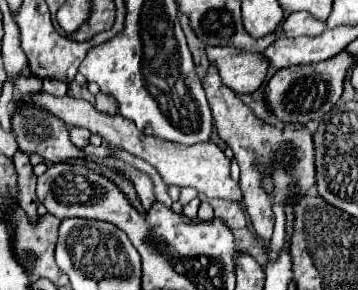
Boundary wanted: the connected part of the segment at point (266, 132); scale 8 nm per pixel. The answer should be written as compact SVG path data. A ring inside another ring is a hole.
M210 63L206 77L202 79L210 109L214 109L214 125L218 129L220 139L234 151L234 157L240 165L240 187L244 193L244 205L250 215L252 227L256 235L264 241L266 249L272 239L274 231L274 215L272 215L272 203L284 203L292 191L292 183L296 183L296 189L300 195L306 193L308 187L314 185L314 143L312 133L306 129L276 129L264 121L260 121L244 103L238 99L238 95L224 87L220 81L218 69L214 63ZM260 165L266 165L272 169L272 177L276 181L276 193L274 197L266 195L260 179Z

